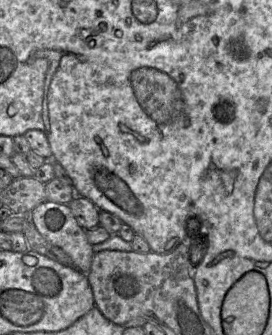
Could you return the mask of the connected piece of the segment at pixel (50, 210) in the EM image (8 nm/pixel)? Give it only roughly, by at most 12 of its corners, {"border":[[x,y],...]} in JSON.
{"border":[[46,201],[29,220],[49,243],[90,271],[93,245],[68,204]]}

